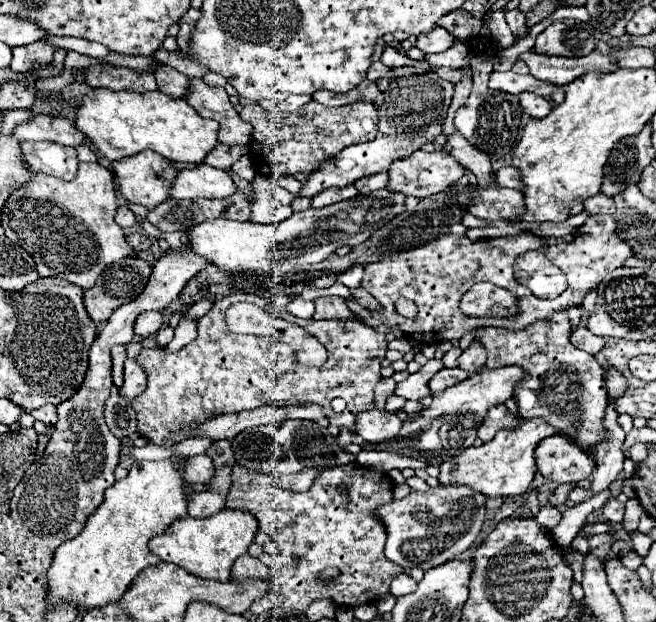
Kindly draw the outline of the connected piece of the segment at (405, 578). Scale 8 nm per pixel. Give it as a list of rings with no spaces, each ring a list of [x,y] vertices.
[[[400,574],[398,578],[394,578],[394,580],[392,580],[390,594],[392,594],[392,596],[396,596],[396,598],[400,598],[400,596],[404,596],[404,594],[410,594],[416,586],[418,586],[418,582],[416,582],[414,578],[410,578],[408,574]]]

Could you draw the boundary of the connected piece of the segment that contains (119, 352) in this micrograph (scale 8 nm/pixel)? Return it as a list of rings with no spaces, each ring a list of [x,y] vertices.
[[[114,344],[114,346],[112,346],[112,380],[114,380],[114,386],[116,386],[116,388],[122,386],[124,360],[126,360],[126,350],[124,350],[124,346]]]

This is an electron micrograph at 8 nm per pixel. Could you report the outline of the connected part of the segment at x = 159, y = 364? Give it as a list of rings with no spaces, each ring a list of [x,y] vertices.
[[[230,294],[222,300],[218,300],[212,310],[202,316],[198,320],[198,338],[184,346],[178,352],[166,352],[166,348],[144,348],[138,356],[136,362],[138,366],[146,372],[148,376],[148,384],[146,390],[134,398],[130,404],[136,410],[136,420],[138,420],[138,436],[142,436],[146,442],[156,444],[156,446],[164,446],[166,442],[182,442],[186,438],[190,438],[188,430],[198,428],[198,424],[202,424],[208,418],[216,418],[222,414],[230,414],[230,412],[242,412],[242,410],[254,410],[266,404],[322,404],[322,406],[330,406],[330,402],[334,398],[342,398],[346,400],[346,408],[342,414],[334,414],[332,406],[328,410],[328,418],[330,424],[340,426],[348,426],[354,432],[354,414],[362,412],[364,408],[374,408],[374,386],[378,384],[380,376],[380,368],[382,368],[382,360],[386,354],[386,338],[384,334],[374,332],[370,326],[366,326],[362,320],[302,320],[302,328],[314,336],[320,344],[324,344],[324,348],[328,350],[328,360],[324,362],[322,368],[310,368],[304,366],[296,360],[294,350],[288,348],[282,342],[276,342],[274,336],[242,336],[242,334],[234,334],[228,330],[226,322],[224,322],[224,314],[226,310],[234,304],[240,302],[242,294]]]

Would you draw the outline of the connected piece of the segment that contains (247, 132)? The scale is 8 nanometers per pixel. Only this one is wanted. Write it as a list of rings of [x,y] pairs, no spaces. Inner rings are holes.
[[[200,78],[190,80],[190,96],[186,96],[186,102],[196,108],[196,112],[202,114],[202,118],[212,118],[220,124],[218,142],[228,146],[250,146],[252,138],[252,124],[244,122],[234,106],[228,100],[228,94],[224,88],[212,88],[206,86]]]

